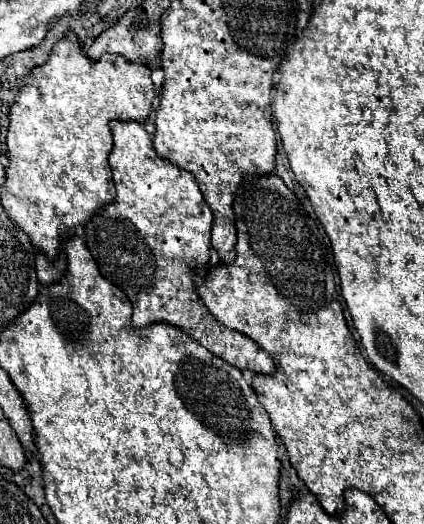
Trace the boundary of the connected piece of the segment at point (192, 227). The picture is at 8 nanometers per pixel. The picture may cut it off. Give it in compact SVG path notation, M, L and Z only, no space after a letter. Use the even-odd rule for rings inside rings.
M113 121L113 151L109 155L109 167L113 171L113 181L117 189L117 197L111 205L105 205L101 213L97 213L89 223L85 223L87 247L97 261L97 267L105 279L115 283L125 291L129 301L133 303L133 327L149 327L153 323L169 323L189 337L193 337L199 345L209 349L213 355L221 357L229 365L245 371L253 371L257 375L275 373L273 359L247 335L237 333L233 329L225 329L201 303L193 275L205 273L209 269L209 253L211 253L211 227L213 213L205 203L195 179L191 173L177 169L175 165L163 161L155 155L153 143L141 123L135 121Z

